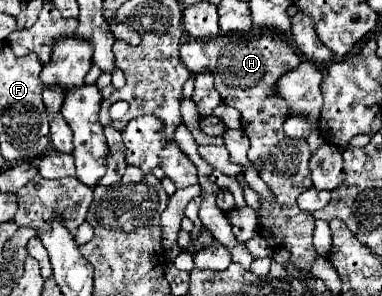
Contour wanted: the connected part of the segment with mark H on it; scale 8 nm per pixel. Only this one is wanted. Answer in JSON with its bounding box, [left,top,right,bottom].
[179,33,317,271]

